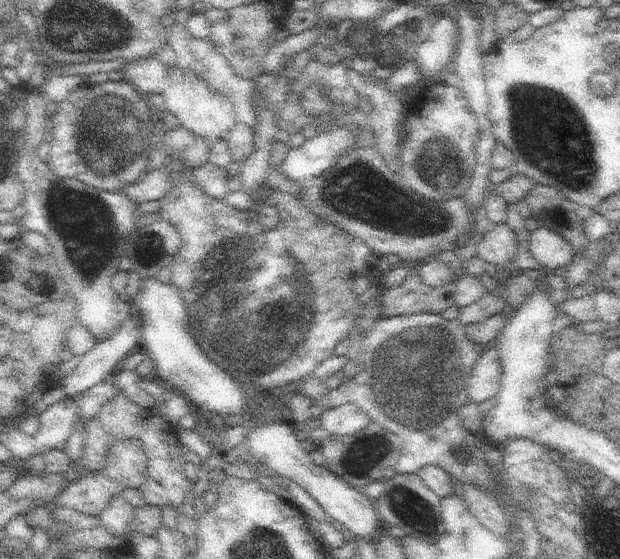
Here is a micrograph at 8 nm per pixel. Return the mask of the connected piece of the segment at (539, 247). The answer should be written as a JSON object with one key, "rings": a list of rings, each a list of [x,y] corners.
{"rings":[[[538,228],[538,230],[530,232],[528,244],[530,244],[532,256],[550,270],[568,266],[576,256],[574,248],[562,236],[558,236],[556,232],[550,232],[546,228]]]}

